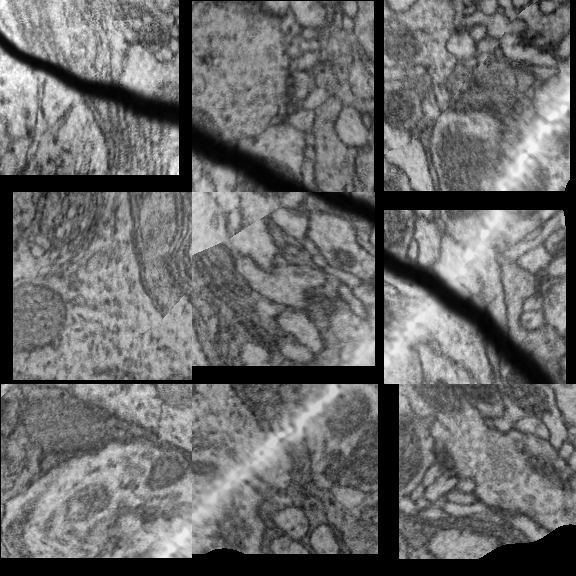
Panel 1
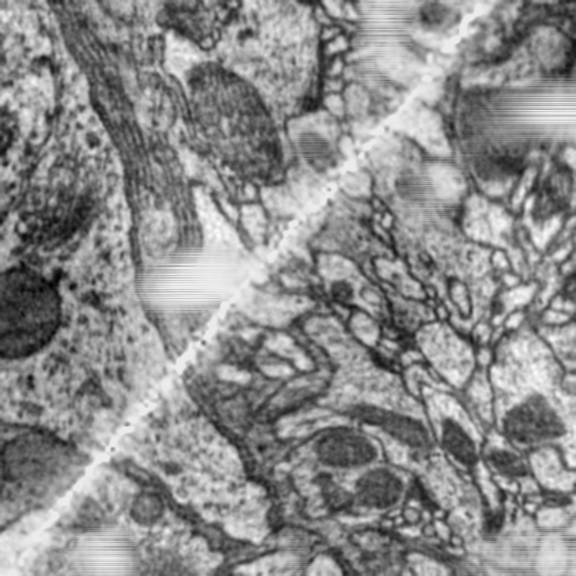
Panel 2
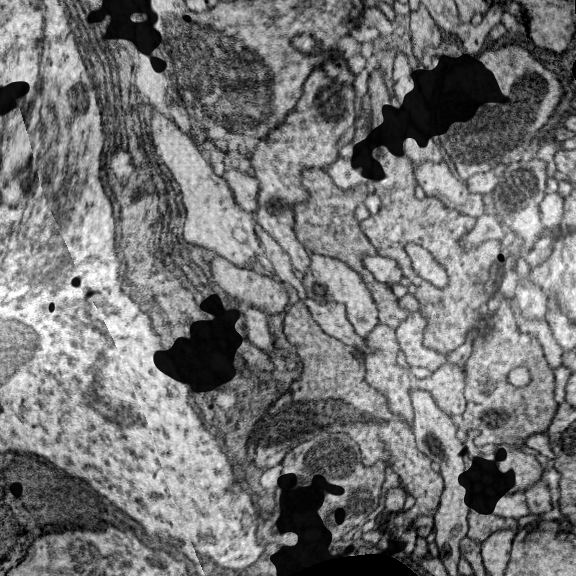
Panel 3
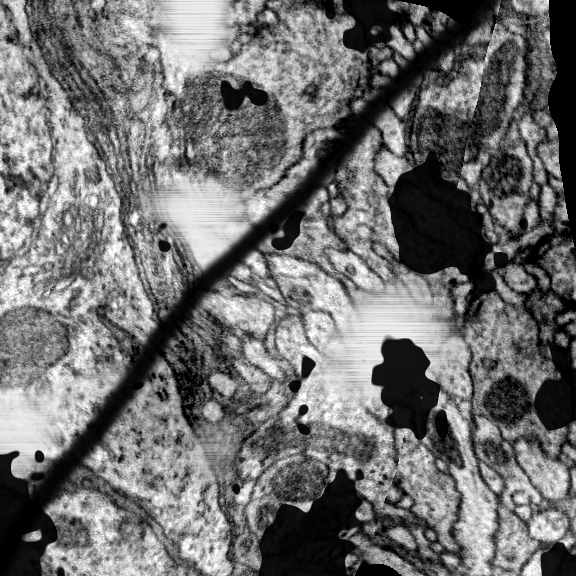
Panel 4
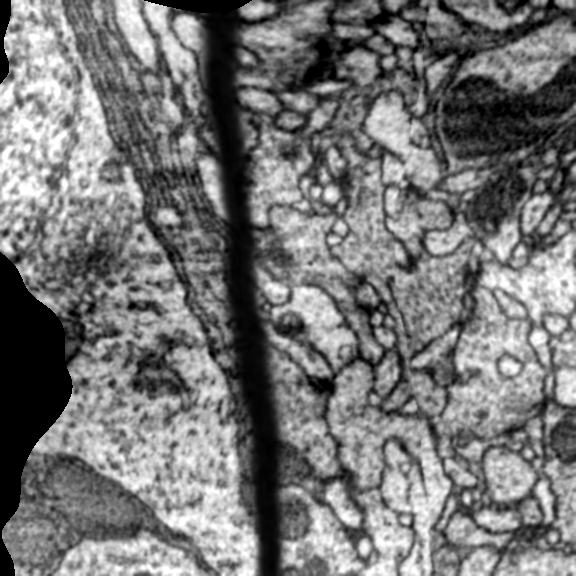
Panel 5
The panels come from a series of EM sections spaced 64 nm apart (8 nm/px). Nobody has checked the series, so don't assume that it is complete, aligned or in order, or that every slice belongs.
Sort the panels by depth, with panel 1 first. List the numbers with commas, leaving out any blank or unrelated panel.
1, 2, 4, 3, 5

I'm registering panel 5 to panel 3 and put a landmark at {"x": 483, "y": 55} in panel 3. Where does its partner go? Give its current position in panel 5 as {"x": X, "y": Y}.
{"x": 528, "y": 37}

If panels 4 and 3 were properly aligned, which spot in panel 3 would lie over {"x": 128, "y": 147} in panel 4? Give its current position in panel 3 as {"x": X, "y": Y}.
{"x": 122, "y": 76}

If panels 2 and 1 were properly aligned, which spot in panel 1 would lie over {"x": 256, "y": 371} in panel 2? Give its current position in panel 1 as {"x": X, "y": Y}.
{"x": 266, "y": 347}

